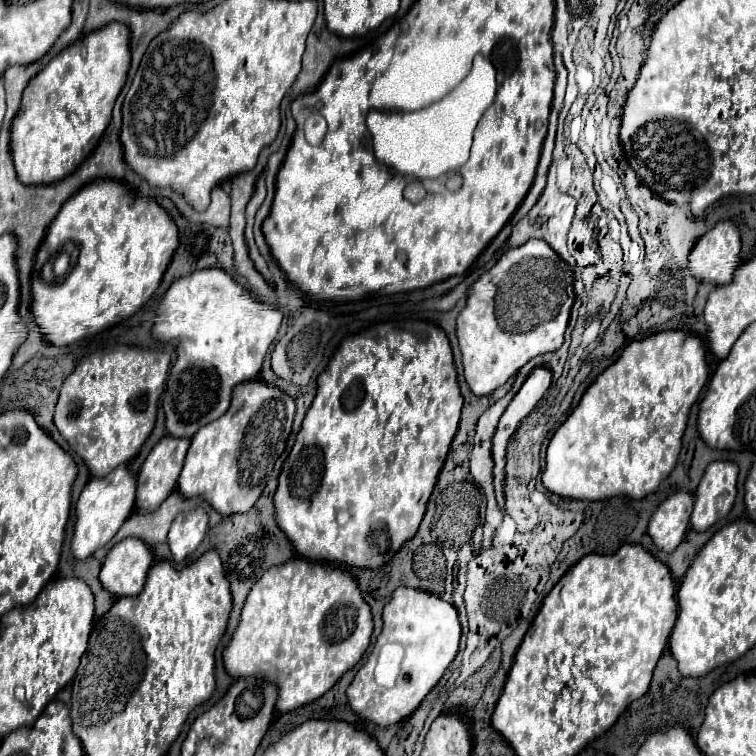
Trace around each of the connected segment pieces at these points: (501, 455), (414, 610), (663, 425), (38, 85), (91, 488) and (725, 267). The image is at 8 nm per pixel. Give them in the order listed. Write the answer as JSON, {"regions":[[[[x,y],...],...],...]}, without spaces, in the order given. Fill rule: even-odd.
{"regions":[[[[536,367],[520,391],[514,395],[506,411],[502,413],[502,419],[498,421],[498,427],[494,431],[494,443],[492,443],[492,461],[494,461],[494,489],[498,495],[498,505],[504,507],[504,465],[506,465],[506,445],[512,433],[516,431],[518,423],[536,407],[536,403],[544,397],[552,383],[552,373],[546,367]]],[[[398,587],[392,593],[392,599],[386,603],[384,613],[384,629],[378,639],[384,639],[382,643],[372,649],[366,663],[356,673],[354,681],[350,683],[346,697],[350,707],[362,715],[366,721],[378,725],[378,727],[390,727],[406,719],[430,693],[430,689],[442,679],[448,665],[454,661],[460,645],[460,621],[458,611],[454,605],[446,603],[442,597],[434,593],[426,593],[412,587]],[[384,643],[402,643],[404,645],[404,663],[400,671],[400,679],[394,687],[382,687],[374,679],[374,667],[378,659],[378,651]]],[[[678,329],[632,341],[554,431],[546,447],[544,487],[580,501],[616,495],[642,499],[654,493],[676,467],[690,407],[706,381],[706,351],[696,335]]],[[[108,23],[102,29],[88,33],[78,39],[68,51],[54,57],[32,81],[28,83],[22,95],[22,105],[12,121],[10,129],[10,149],[12,161],[18,173],[18,179],[24,185],[42,185],[54,183],[70,175],[98,145],[104,129],[110,123],[112,105],[118,93],[124,87],[126,73],[130,67],[130,49],[128,49],[128,27],[124,23]]],[[[126,465],[116,467],[110,471],[110,475],[102,479],[90,479],[80,493],[80,499],[76,503],[76,523],[74,523],[74,537],[72,537],[72,555],[76,559],[90,557],[96,549],[104,547],[122,527],[122,523],[132,515],[134,511],[134,499],[136,499],[136,477],[128,471]]],[[[718,221],[702,235],[688,255],[690,273],[702,281],[730,283],[740,265],[740,231],[732,221]]]]}

